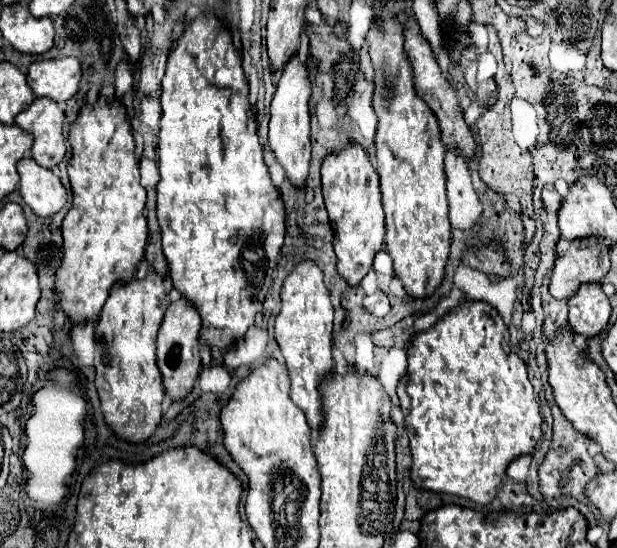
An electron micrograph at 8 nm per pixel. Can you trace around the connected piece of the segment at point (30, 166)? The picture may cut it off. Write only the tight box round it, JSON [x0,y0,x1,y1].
[18,156,68,216]

